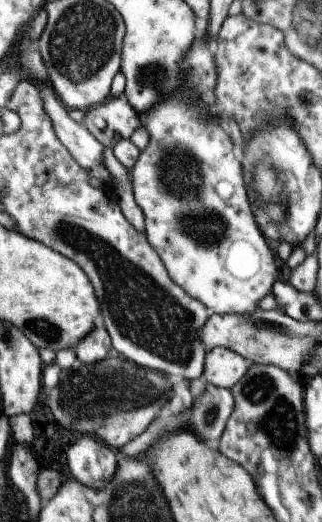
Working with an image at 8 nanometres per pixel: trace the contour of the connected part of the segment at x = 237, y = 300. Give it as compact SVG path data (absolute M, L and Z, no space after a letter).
M206 30L186 53L186 63L183 69L185 70L185 75L189 78L189 84L178 91L173 91L154 109L142 114L150 118L147 124L143 123L142 125L146 125L146 128L150 131L151 141L148 148L142 151L136 166L130 173L135 199L145 214L146 236L149 238L150 244L157 250L162 262L165 262L166 268L169 270L174 282L178 283L188 294L191 294L194 298L212 308L216 313L221 315L249 313L257 308L259 300L272 289L276 268L274 268L272 252L268 250L264 238L260 236L260 232L258 232L258 228L256 228L256 224L252 220L252 214L250 214L250 208L248 208L248 202L246 202L246 190L244 190L244 180L242 180L240 164L238 164L238 160L232 154L232 144L230 144L230 136L228 135L229 130L225 122L217 122L220 118L213 112L213 95L217 85L218 73L217 63L215 62L215 43L212 40L214 38L209 37Z

